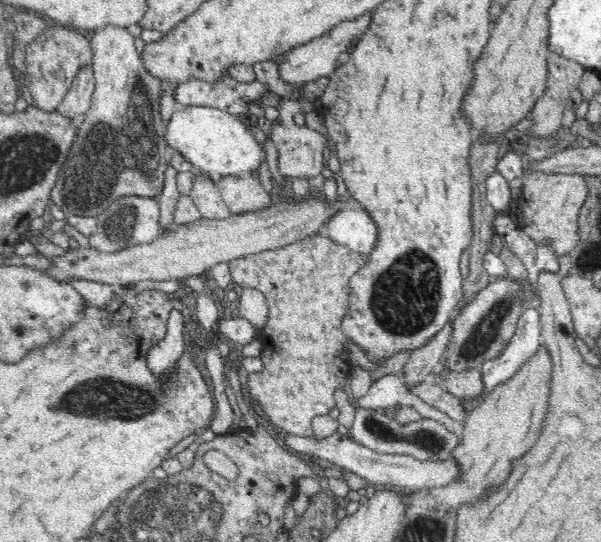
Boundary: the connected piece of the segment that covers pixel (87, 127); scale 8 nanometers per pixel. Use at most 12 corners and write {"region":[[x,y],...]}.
{"region":[[126,28],[90,34],[95,91],[51,201],[159,199],[161,81]]}

